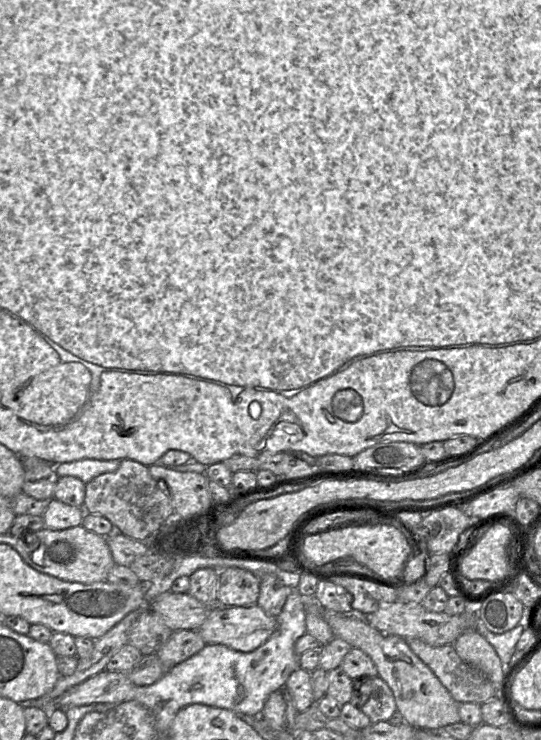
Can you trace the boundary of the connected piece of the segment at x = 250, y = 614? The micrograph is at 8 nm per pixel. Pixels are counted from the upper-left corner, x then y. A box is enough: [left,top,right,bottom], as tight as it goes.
[197,604,277,652]

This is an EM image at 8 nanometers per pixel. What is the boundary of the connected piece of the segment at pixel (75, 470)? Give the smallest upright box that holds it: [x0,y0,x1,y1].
[54,458,123,484]

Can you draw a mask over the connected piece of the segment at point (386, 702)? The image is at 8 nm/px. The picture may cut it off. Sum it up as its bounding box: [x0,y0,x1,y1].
[351,676,397,723]

